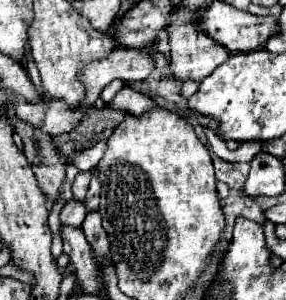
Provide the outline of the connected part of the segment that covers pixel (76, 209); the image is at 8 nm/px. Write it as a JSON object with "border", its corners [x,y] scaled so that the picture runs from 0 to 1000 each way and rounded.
{"border":[[[245,667],[245,673],[217,693],[210,740],[231,747],[231,753],[266,753],[266,760],[280,760],[294,720],[301,720],[301,693],[294,693],[294,680],[273,673],[273,667]]]}

